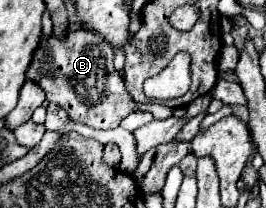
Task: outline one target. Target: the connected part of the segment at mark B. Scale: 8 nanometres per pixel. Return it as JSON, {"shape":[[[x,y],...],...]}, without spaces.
{"shape":[[[68,28],[64,40],[54,34],[42,34],[40,44],[36,46],[26,70],[26,78],[46,92],[48,102],[62,106],[72,120],[82,122],[90,128],[116,128],[134,110],[149,111],[158,120],[165,120],[174,112],[174,108],[162,104],[134,104],[124,88],[124,80],[118,76],[112,64],[110,44],[96,36],[96,32],[82,28]]]}

